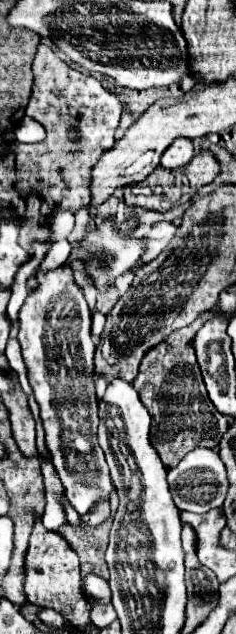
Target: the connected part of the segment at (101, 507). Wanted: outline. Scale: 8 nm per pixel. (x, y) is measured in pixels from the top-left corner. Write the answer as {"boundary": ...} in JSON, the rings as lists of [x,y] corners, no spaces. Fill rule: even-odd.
{"boundary":[[[103,501],[97,507],[93,507],[89,513],[81,517],[82,521],[90,527],[96,527],[103,523],[105,519],[109,519],[109,503]]]}

